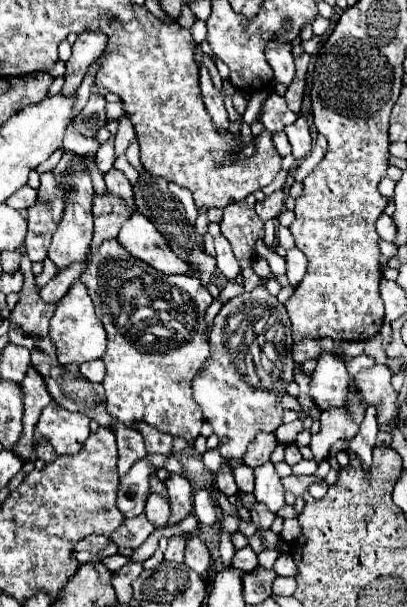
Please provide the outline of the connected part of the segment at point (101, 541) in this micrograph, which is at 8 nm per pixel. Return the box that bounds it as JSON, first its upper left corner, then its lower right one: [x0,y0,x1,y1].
[73,535,117,565]

